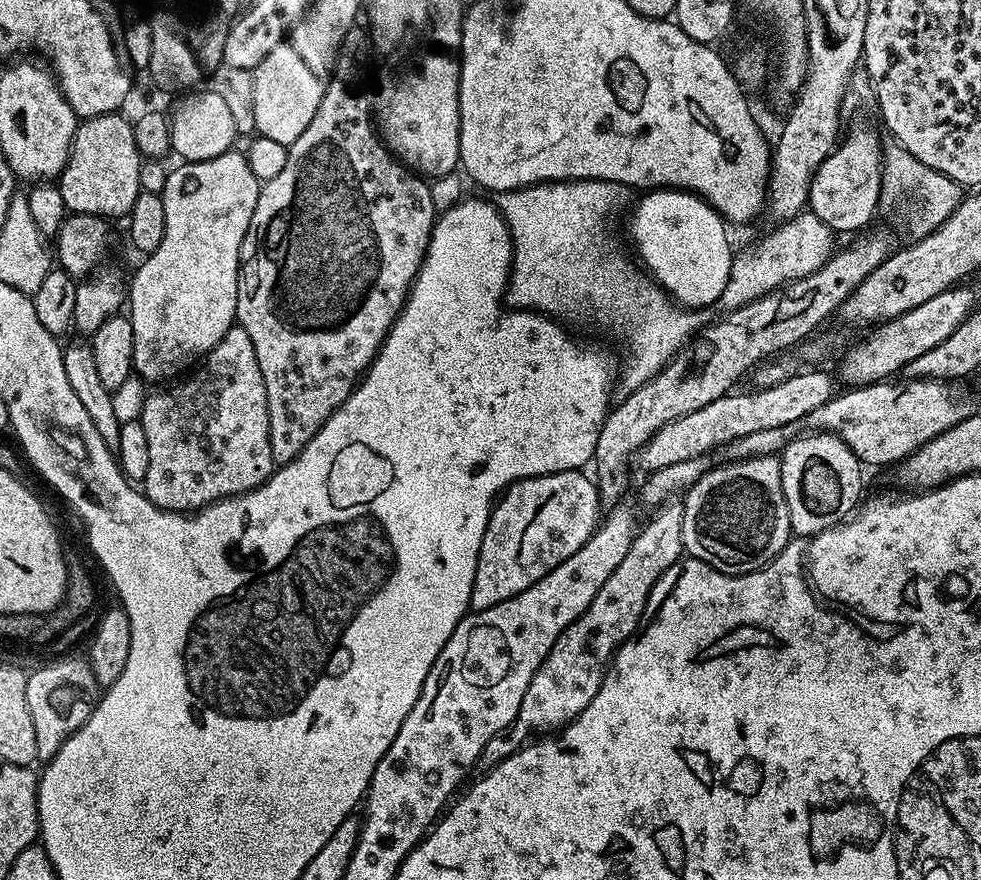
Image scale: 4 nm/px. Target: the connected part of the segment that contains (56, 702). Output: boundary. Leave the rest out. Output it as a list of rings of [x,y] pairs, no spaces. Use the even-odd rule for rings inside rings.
[[[83,655],[68,656],[37,672],[28,672],[26,706],[30,706],[30,719],[34,722],[34,735],[38,741],[37,761],[51,760],[53,754],[88,721],[101,692],[100,683],[94,678],[94,670]]]

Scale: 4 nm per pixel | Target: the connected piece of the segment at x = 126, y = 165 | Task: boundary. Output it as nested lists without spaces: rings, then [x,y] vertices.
[[[124,114],[89,116],[76,125],[72,152],[58,177],[62,202],[69,213],[85,212],[91,216],[127,217],[134,198],[142,191],[140,164],[142,157],[134,142],[134,130]]]

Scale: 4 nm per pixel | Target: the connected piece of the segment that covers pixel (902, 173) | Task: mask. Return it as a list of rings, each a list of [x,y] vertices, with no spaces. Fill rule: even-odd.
[[[892,146],[892,149],[889,147],[885,151],[884,173],[880,183],[879,211],[896,218],[904,216],[907,219],[908,232],[912,238],[929,236],[934,229],[942,226],[942,222],[946,222],[946,218],[950,218],[950,214],[959,206],[961,199],[961,185],[954,183],[950,178],[946,178],[938,170],[930,170],[930,166],[918,162],[918,158],[911,156],[904,148]]]

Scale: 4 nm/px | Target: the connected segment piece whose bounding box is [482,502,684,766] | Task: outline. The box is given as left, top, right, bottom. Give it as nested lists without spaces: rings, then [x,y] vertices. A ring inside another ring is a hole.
[[[665,502],[653,512],[656,513],[653,514],[652,521],[633,535],[630,550],[626,558],[618,562],[618,570],[614,570],[610,578],[602,582],[602,590],[594,594],[594,602],[590,602],[587,610],[574,622],[570,622],[566,630],[562,630],[550,654],[546,654],[534,678],[530,678],[530,686],[526,686],[526,694],[522,694],[522,706],[518,706],[518,714],[512,725],[486,742],[482,757],[485,765],[502,762],[541,734],[563,730],[578,718],[578,714],[582,714],[582,710],[590,706],[590,702],[598,694],[616,649],[625,640],[636,635],[645,619],[644,607],[650,590],[658,582],[658,578],[662,578],[662,574],[681,559],[684,552],[683,503]]]

